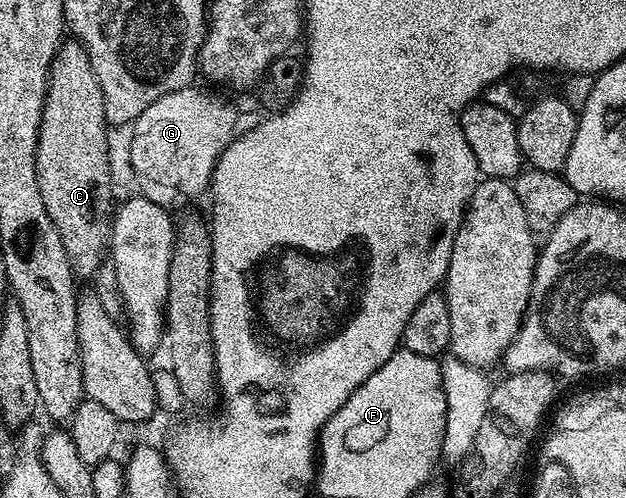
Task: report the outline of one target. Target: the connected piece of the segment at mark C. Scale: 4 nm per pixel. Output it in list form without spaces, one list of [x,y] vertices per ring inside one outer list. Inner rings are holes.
[[[68,38],[61,43],[52,59],[52,69],[48,75],[48,93],[44,99],[40,137],[36,147],[36,173],[38,190],[42,194],[42,206],[50,214],[50,222],[62,238],[62,246],[68,255],[73,277],[81,281],[91,281],[100,263],[106,259],[112,235],[112,164],[110,155],[110,125],[104,113],[102,86],[94,74],[94,66],[88,57],[88,50],[75,38]]]

